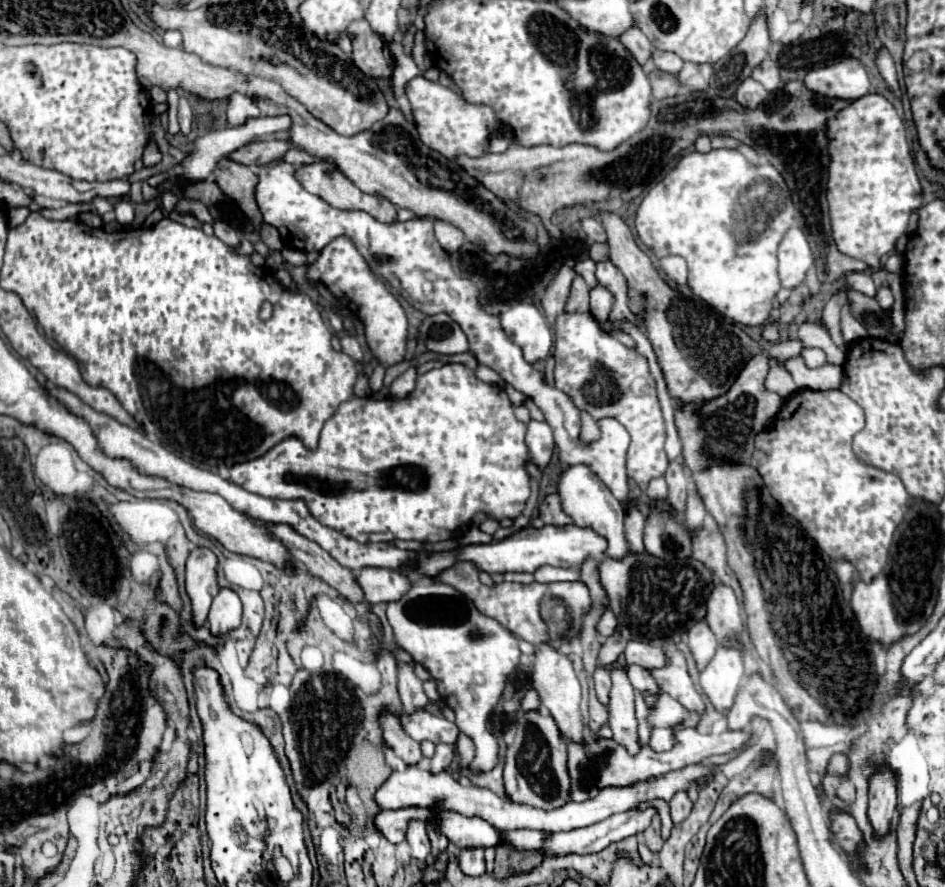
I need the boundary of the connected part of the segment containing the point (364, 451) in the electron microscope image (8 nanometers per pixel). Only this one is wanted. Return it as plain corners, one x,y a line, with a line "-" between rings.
444,365
440,369
432,369
424,375
418,375
416,381
416,389
404,397
404,399
394,399
394,397
386,397
386,399
374,399
374,397
352,397
346,403
342,403
338,407
338,411
326,421
322,433
320,433
320,441
316,449
308,449
298,437
288,437
284,441
280,441
276,447
272,447
266,455
254,459
254,461
246,461
240,465
234,465
230,469
232,473
232,481
236,485
240,485
242,489
262,495
266,499
282,499
282,501
290,501
290,499
302,499
308,507
308,511
322,523
328,527
334,527
336,531
360,541
360,543
378,543
378,541
396,541
396,539
416,539
422,543
436,543
436,541
444,541
450,539
454,533
458,533
462,527
466,527
470,523
470,519
476,513
484,513
496,521
502,519
516,519
528,497
530,497
530,475
526,471
526,463
530,461
528,455
528,447
524,443
524,435
526,435
526,423
518,421
514,415
514,407
506,395
506,391
498,385
488,385
480,379
474,377
472,369
464,367
464,365

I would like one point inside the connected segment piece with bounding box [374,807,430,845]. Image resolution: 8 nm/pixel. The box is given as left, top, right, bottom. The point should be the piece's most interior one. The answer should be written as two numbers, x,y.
392,824

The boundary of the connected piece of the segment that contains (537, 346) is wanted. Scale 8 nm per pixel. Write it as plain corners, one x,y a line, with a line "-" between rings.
514,303
502,315
502,327
524,353
528,363
546,359
552,349
552,327
532,303

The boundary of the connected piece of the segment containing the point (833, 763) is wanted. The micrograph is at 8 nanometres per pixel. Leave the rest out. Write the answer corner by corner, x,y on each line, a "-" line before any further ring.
834,755
828,763
828,773
836,773
836,775
842,775
846,773
846,767
848,767
848,759
846,755

